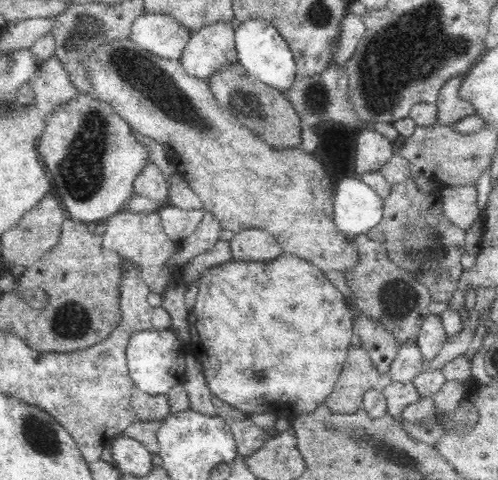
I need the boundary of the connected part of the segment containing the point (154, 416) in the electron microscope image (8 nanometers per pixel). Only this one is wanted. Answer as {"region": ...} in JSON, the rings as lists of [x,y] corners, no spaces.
{"region":[[[136,386],[131,390],[131,404],[138,421],[162,422],[171,410],[167,394],[151,395]]]}

